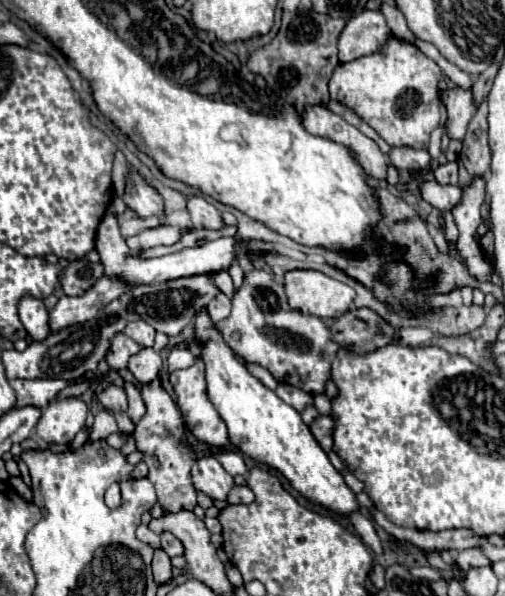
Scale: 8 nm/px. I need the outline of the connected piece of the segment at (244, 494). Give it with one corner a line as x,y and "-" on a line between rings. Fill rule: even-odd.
234,485
232,491
228,493
228,503
252,503
252,501
254,501
254,493
250,487

